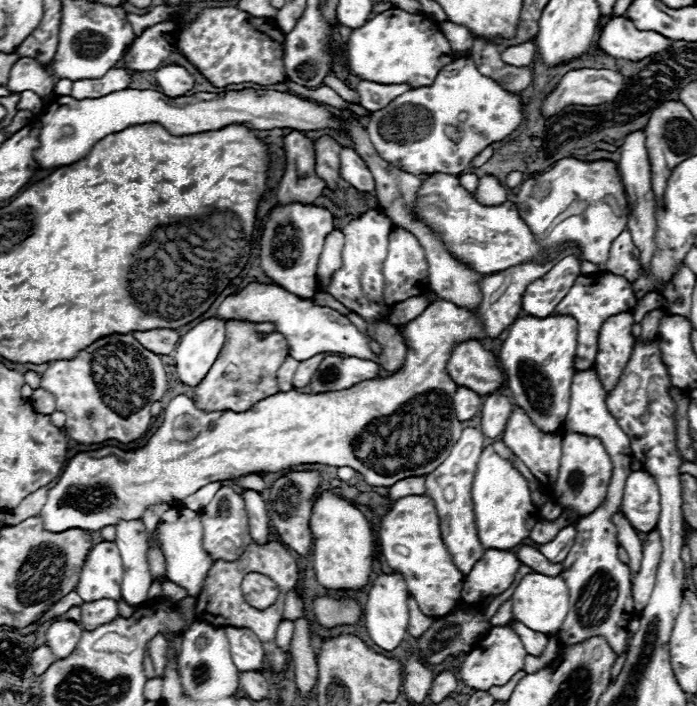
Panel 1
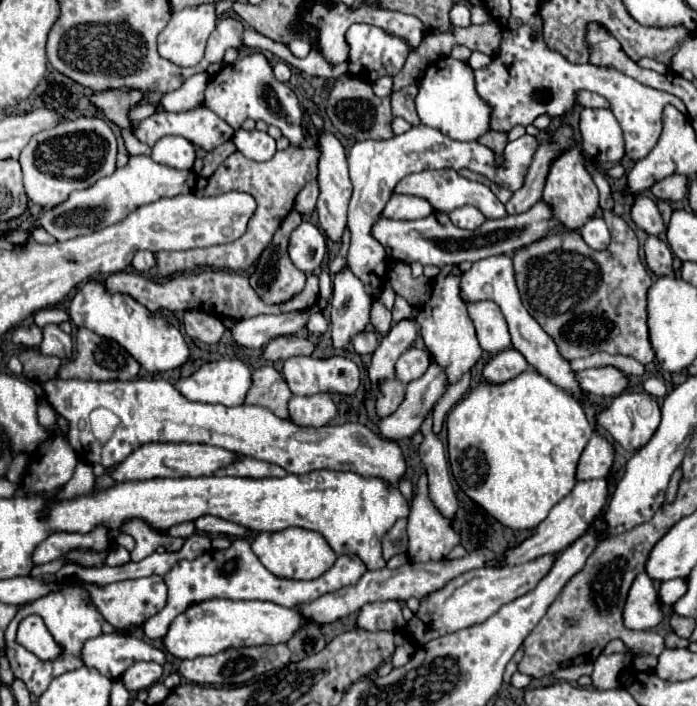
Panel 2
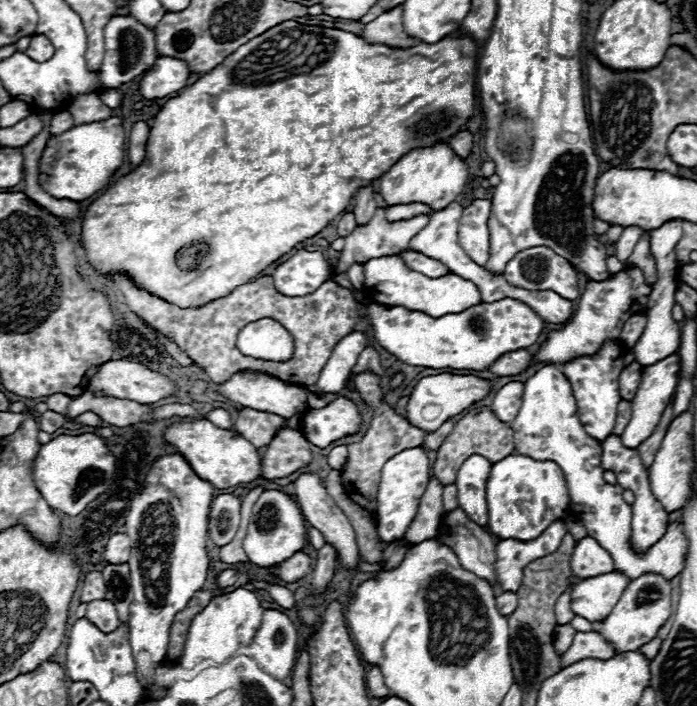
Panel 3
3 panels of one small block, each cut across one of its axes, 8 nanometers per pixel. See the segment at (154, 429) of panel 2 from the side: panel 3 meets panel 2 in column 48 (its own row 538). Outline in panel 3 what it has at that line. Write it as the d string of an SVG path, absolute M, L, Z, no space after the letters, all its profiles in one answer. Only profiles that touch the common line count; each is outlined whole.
M408 448L398 452L398 456L392 456L384 468L382 468L382 480L378 488L378 498L376 498L376 530L382 542L396 542L402 540L408 526L412 524L420 498L428 486L430 480L430 462L428 456L422 448Z

